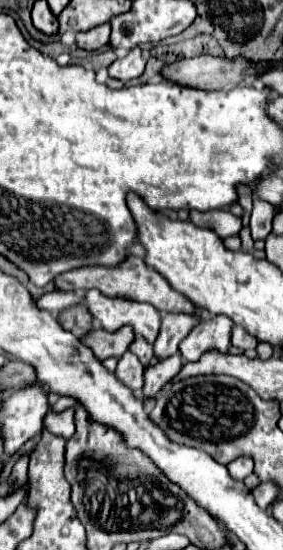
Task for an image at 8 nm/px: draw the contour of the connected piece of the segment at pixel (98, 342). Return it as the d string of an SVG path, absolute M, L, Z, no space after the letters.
M97 327L85 337L85 345L89 345L97 359L103 361L107 357L121 357L129 349L133 339L135 337L129 327L123 327L117 333L107 333L105 329Z

